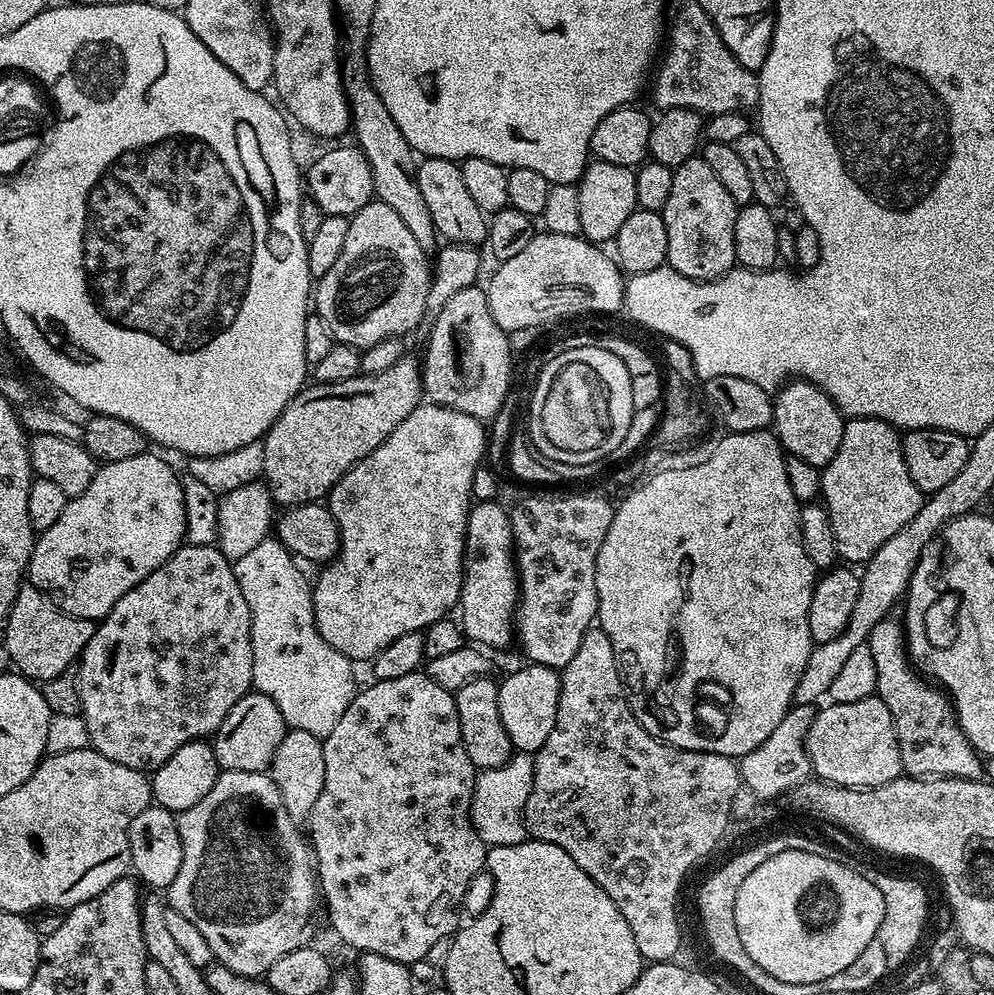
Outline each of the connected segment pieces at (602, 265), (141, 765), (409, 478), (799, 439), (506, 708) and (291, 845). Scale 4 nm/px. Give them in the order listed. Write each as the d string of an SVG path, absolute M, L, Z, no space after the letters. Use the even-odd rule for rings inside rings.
M547 230L541 231L538 235L528 243L527 246L509 260L501 260L495 265L496 273L492 276L492 281L486 284L488 301L490 302L490 314L494 314L494 322L498 322L498 326L502 326L504 332L512 332L514 330L525 329L526 326L541 327L546 325L547 320L560 320L563 316L580 316L583 312L616 312L624 308L624 290L626 287L626 276L622 271L619 263L611 255L604 253L603 247L597 246L591 240L585 240L583 235L577 234L554 234Z
M185 543L169 560L162 562L162 566L158 566L158 570L154 570L154 574L150 574L142 582L138 582L138 586L134 586L126 594L122 594L122 598L118 598L118 602L114 602L114 610L110 610L110 614L106 614L104 619L96 624L94 638L90 638L90 642L84 647L84 652L78 661L80 711L86 722L91 747L106 754L106 758L114 758L114 762L122 762L122 766L130 766L139 772L151 774L164 765L166 758L170 758L170 754L174 754L174 750L178 750L180 746L186 746L186 742L215 737L226 714L230 714L230 710L234 710L234 702L238 702L238 698L253 691L252 614L239 589L232 567L233 561L228 560L215 543L206 545Z
M421 402L396 427L394 434L390 434L390 438L386 438L386 442L379 444L370 455L358 461L328 493L326 507L340 531L340 555L319 569L320 577L317 580L315 578L312 589L313 612L317 630L322 638L342 655L347 656L350 661L371 661L372 657L379 654L386 646L390 646L390 642L394 642L394 638L402 638L402 634L411 632L423 632L434 622L445 619L444 608L455 609L459 605L460 587L464 581L464 539L468 525L468 509L474 503L472 498L474 470L478 470L482 466L485 456L486 428L481 421L475 420L470 414L462 414L458 410L447 408L441 404Z
M793 378L775 393L772 401L772 428L780 445L788 456L796 456L802 462L810 462L810 466L824 469L838 454L838 446L842 443L842 430L846 423L843 412L836 403L809 380Z
M531 662L523 665L517 672L509 674L505 680L499 681L498 715L502 717L502 726L506 726L506 734L510 734L513 749L520 754L534 754L550 738L550 730L554 730L554 722L558 718L558 698L560 697L560 672L555 668L547 668Z
M234 770L233 772L221 771L220 777L210 786L210 794L202 798L202 802L194 802L190 810L176 816L178 834L182 838L182 866L178 870L178 878L174 878L172 885L166 889L166 903L168 907L178 910L183 914L206 938L212 951L215 963L234 970L234 974L243 976L263 977L282 958L282 954L290 954L290 950L298 950L309 943L312 936L312 915L318 908L318 882L314 877L314 862L310 857L309 843L300 837L297 821L286 810L286 802L282 802L282 794L278 794L278 786L273 782L268 772L247 772Z

